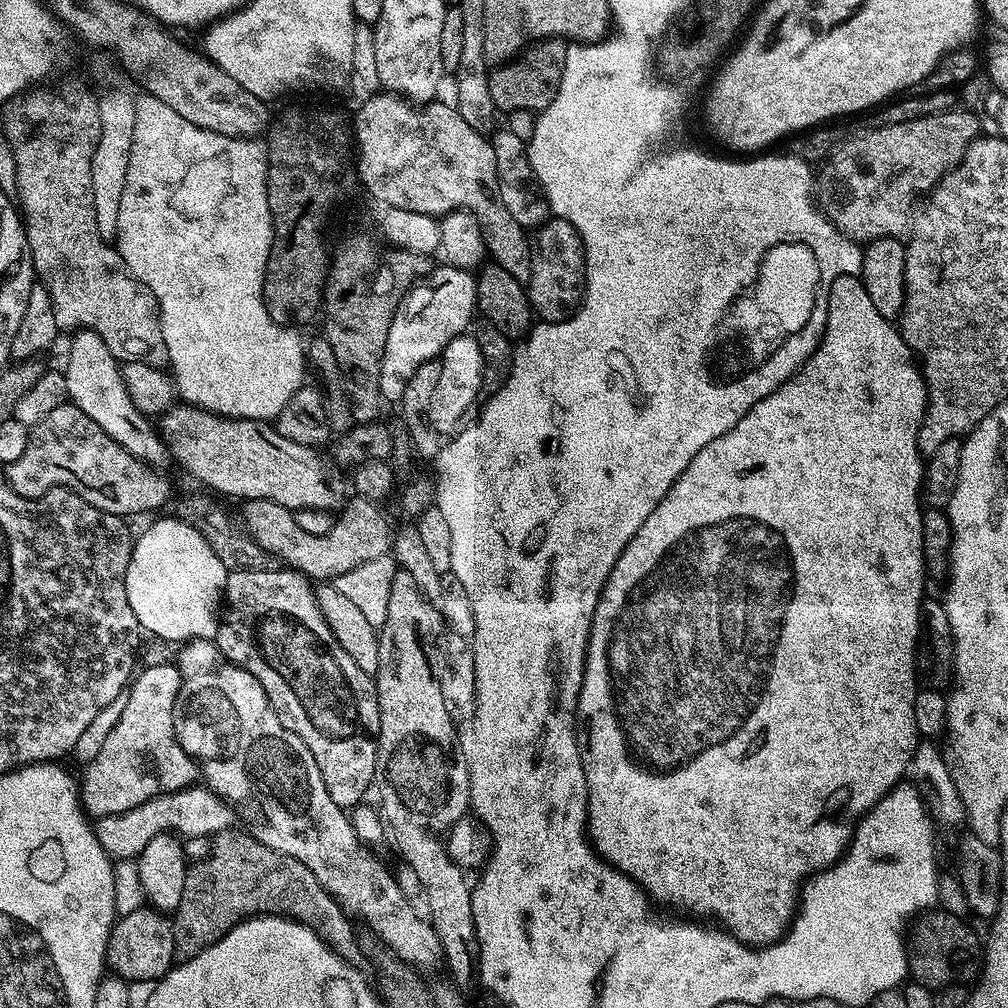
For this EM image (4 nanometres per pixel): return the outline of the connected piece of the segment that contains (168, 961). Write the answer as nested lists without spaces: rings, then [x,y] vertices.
[[[151,906],[119,917],[108,935],[108,949],[104,959],[111,975],[121,976],[133,985],[144,984],[147,980],[159,982],[174,967],[177,959],[172,920]]]

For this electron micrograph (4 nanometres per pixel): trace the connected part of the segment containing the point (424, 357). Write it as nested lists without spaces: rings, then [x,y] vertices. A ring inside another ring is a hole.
[[[437,267],[423,282],[409,289],[390,322],[385,353],[382,354],[380,390],[383,399],[398,402],[414,370],[418,370],[422,362],[437,359],[453,338],[469,331],[473,323],[472,311],[475,313],[477,308],[476,276],[461,268]]]

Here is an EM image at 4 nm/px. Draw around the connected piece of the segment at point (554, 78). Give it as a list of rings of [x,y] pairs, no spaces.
[[[563,39],[541,40],[525,47],[507,64],[493,67],[488,74],[493,109],[509,114],[516,109],[543,110],[554,102],[566,66],[568,44]]]

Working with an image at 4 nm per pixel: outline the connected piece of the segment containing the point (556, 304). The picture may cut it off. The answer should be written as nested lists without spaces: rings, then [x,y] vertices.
[[[549,218],[535,229],[530,240],[530,278],[526,285],[532,311],[541,321],[566,320],[584,298],[584,243],[570,222]]]

